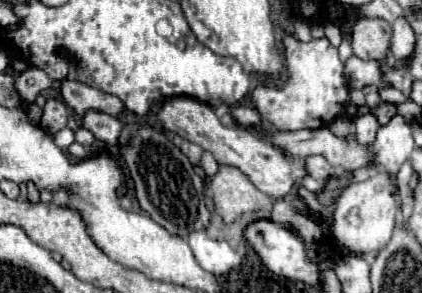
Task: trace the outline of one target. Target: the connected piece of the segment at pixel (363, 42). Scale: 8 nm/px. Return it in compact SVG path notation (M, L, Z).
M361 16L351 30L353 54L361 60L383 60L391 48L391 32L385 20Z

